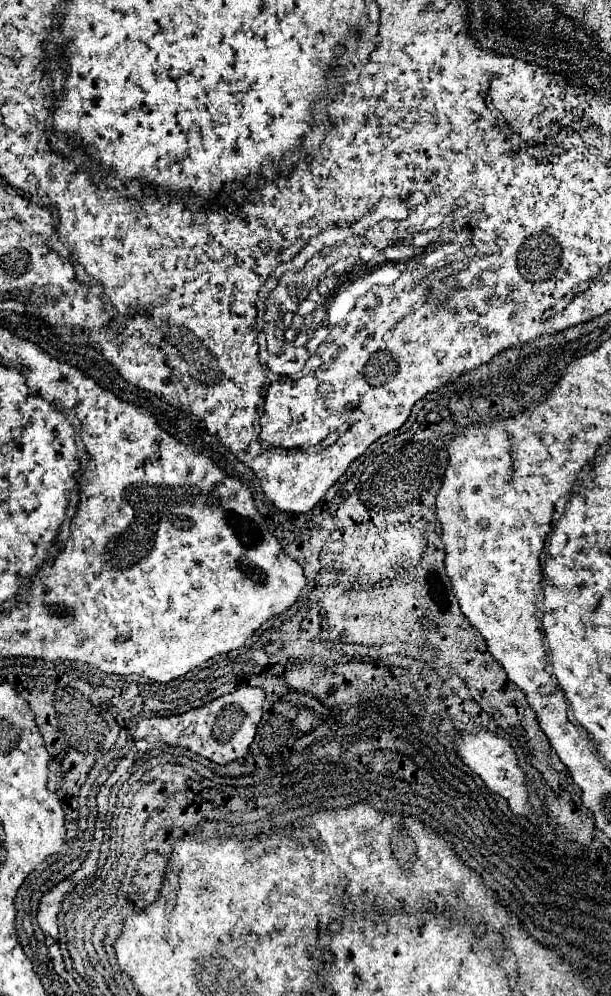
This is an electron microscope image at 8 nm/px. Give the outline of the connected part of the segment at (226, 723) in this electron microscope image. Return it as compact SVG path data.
M241 686L231 694L223 694L207 704L201 704L197 708L191 708L183 714L173 716L151 716L137 722L137 728L132 735L133 747L120 760L127 760L125 764L133 764L149 750L171 744L187 748L207 760L213 760L217 764L227 764L237 758L243 758L249 750L249 744L255 738L257 724L261 720L261 708L265 702L265 690L253 688L253 686Z

